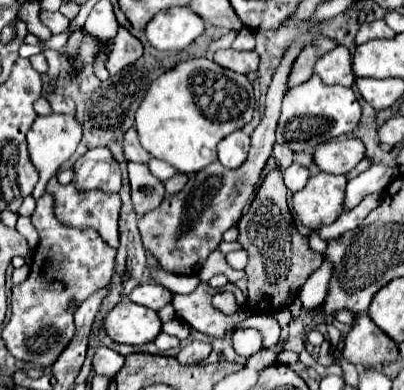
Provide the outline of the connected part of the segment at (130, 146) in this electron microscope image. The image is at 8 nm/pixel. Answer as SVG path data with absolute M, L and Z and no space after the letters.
M133 127L125 133L123 147L125 147L125 157L127 157L129 161L135 161L135 163L149 163L151 155L139 145L139 137L137 137L137 131L135 131Z

